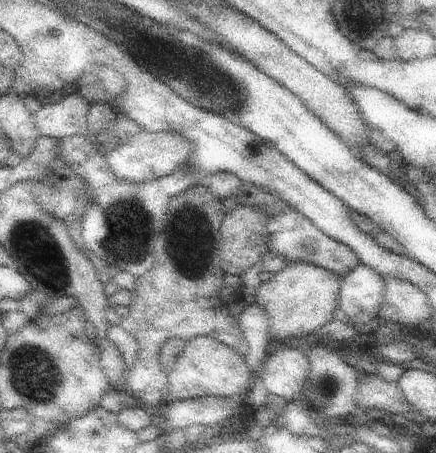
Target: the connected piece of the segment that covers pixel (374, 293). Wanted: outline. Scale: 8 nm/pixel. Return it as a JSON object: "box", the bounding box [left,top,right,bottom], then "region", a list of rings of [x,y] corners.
{"box":[338,262,385,325],"region":[[[359,262],[359,265],[352,269],[347,277],[342,279],[338,313],[355,323],[355,325],[367,325],[367,323],[375,321],[380,314],[385,292],[384,277],[379,275],[372,267]]]}

